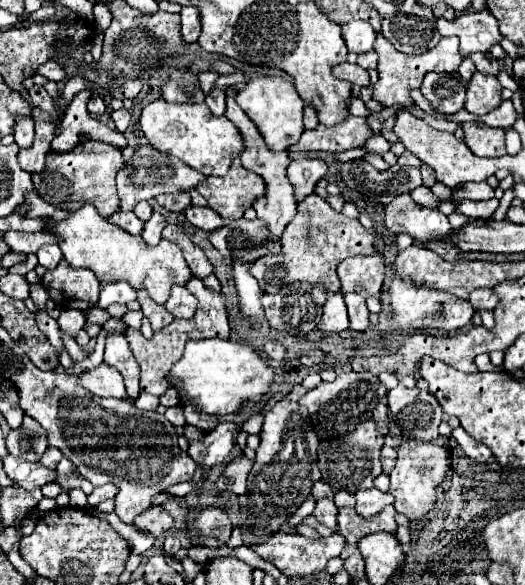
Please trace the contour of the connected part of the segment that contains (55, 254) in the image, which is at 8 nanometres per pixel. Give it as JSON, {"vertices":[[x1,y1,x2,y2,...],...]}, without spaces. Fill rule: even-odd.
{"vertices":[[48,244,48,246,40,248,40,252,36,252,36,256,38,256,40,266,52,270,52,268,56,268,58,262,62,260,62,250,58,248,58,244]]}

